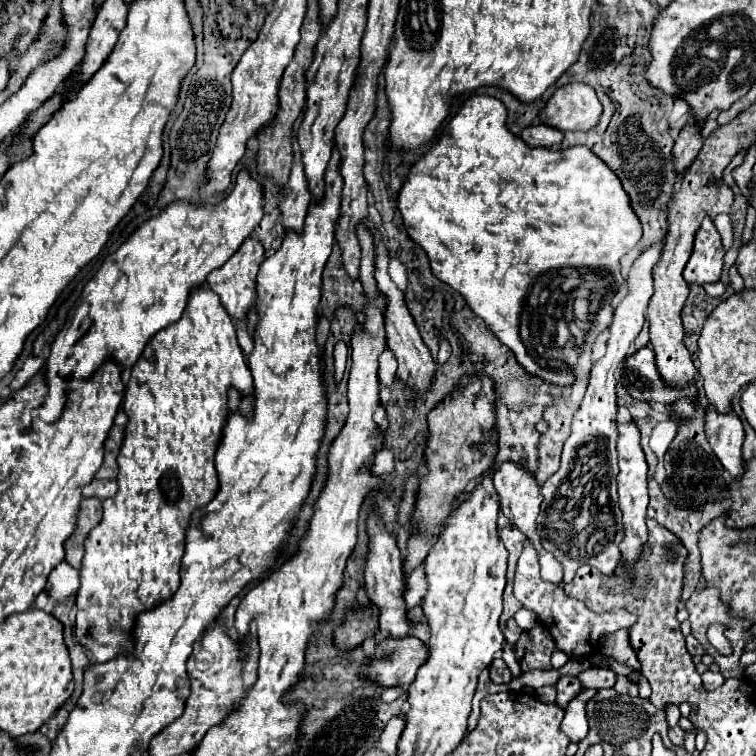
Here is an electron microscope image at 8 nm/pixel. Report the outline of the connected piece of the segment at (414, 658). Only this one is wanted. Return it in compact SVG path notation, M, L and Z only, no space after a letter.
M387 638L381 646L375 648L371 656L373 664L365 668L373 680L381 686L409 686L415 680L417 668L425 664L429 656L429 646L425 646L419 638L405 638L405 640L391 640Z

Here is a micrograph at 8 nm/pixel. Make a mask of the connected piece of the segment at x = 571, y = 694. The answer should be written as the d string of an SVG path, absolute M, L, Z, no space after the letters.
M561 676L557 680L557 706L565 708L579 692L581 692L581 682L575 676Z

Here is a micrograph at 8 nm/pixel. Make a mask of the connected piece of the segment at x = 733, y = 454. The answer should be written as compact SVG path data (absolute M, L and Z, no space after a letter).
M707 412L705 416L705 434L709 438L709 444L717 458L721 460L723 468L737 480L745 472L745 462L743 462L743 424L735 412L729 414L719 414L719 412Z

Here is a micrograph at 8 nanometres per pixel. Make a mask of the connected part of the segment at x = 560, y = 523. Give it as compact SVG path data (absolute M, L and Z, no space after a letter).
M665 240L653 242L641 256L633 262L627 274L627 296L615 310L613 324L609 326L607 352L591 370L589 386L581 408L573 418L573 432L565 442L561 454L559 470L541 486L543 502L541 514L537 518L537 530L543 542L543 548L549 550L563 566L563 580L571 580L575 570L583 564L595 566L603 574L613 574L621 562L621 536L625 528L621 522L621 510L617 504L617 450L615 450L615 372L629 354L633 340L639 336L643 322L647 318L649 300L653 296L653 268L663 252Z

